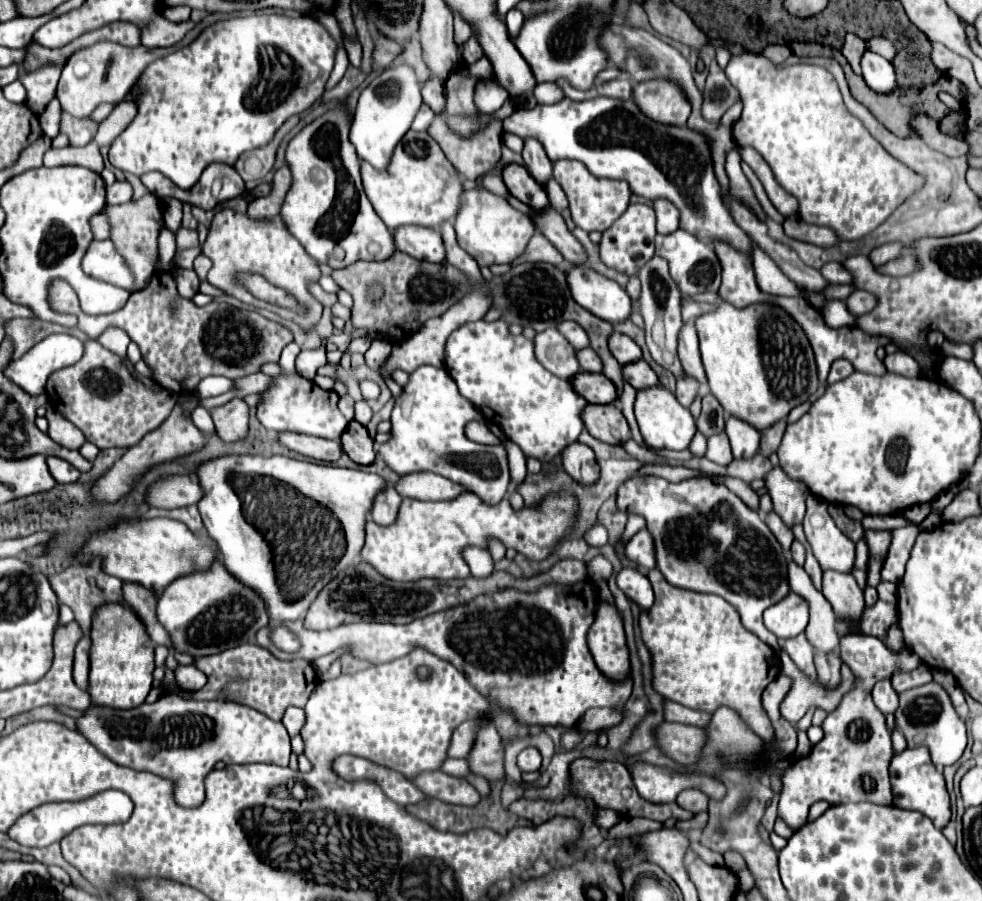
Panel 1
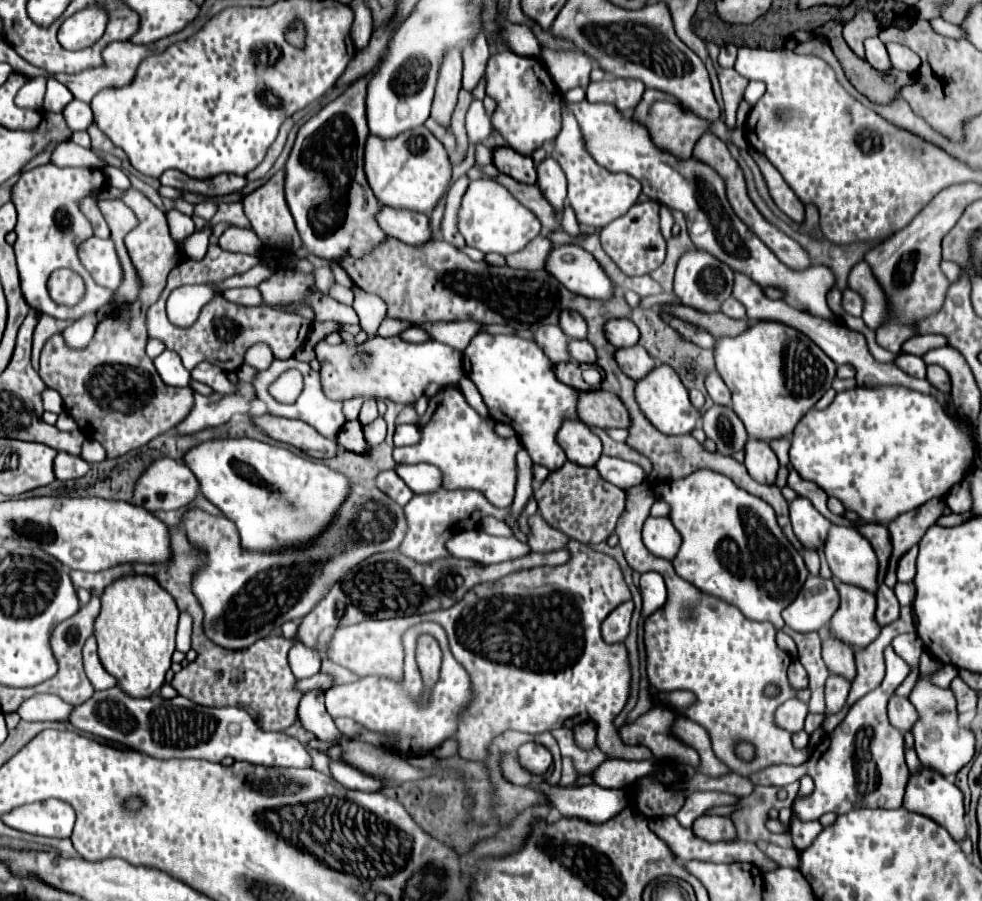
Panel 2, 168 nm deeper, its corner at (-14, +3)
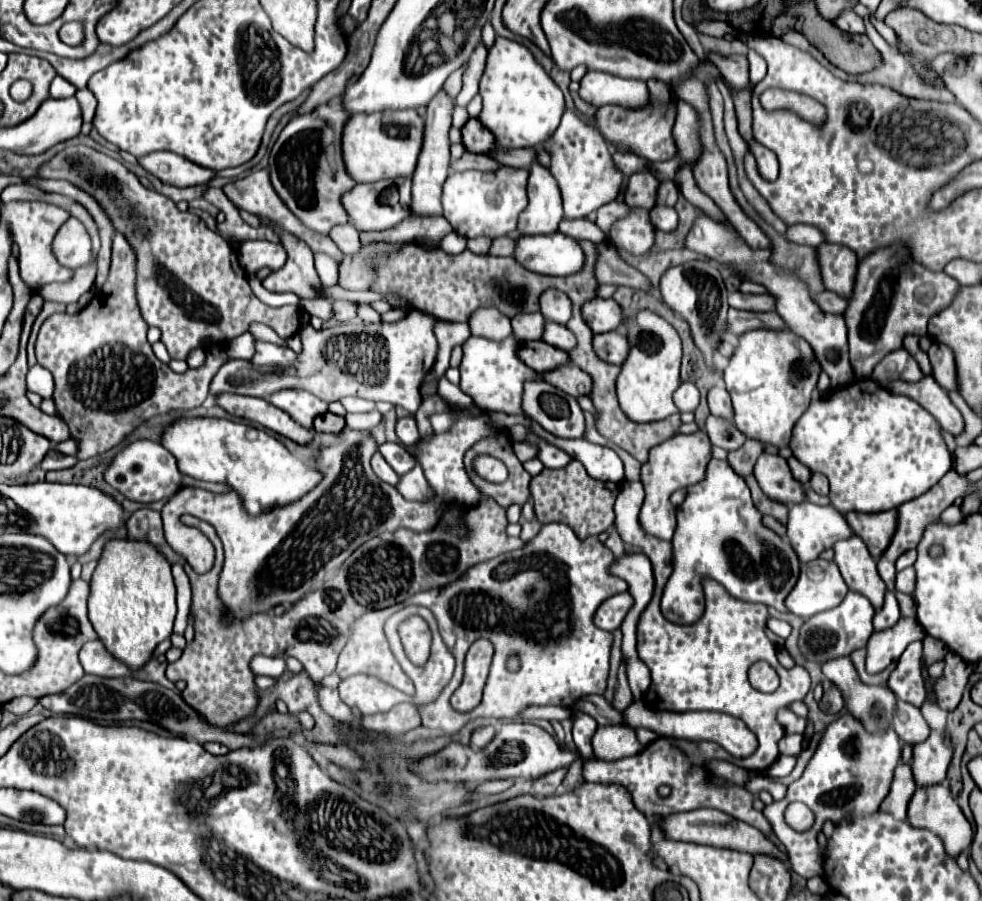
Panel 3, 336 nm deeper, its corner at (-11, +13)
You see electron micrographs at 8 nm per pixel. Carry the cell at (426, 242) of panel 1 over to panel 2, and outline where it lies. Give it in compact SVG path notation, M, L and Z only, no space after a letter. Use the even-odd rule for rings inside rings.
M382 205L382 211L378 211L378 225L382 225L388 237L408 245L424 245L430 241L430 223L424 213L410 213L410 209L390 209L388 205Z

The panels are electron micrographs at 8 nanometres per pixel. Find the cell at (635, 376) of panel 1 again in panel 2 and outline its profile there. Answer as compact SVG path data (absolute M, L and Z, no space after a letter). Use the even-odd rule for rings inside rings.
M634 345L630 349L616 349L614 359L618 361L618 367L622 373L626 373L630 379L642 379L646 373L654 369L654 359L646 353L642 345Z

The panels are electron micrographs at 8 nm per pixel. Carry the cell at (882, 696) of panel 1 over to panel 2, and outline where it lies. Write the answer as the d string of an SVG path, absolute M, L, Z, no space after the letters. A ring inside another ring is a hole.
M892 695L890 703L888 703L888 717L890 717L890 723L902 733L912 731L914 723L918 721L918 713L916 713L914 705L908 699L902 699L896 695Z

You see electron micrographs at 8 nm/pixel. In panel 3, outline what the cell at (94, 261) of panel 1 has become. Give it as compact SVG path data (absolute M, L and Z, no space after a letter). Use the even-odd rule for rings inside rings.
M71 217L55 235L55 257L65 263L65 267L77 269L95 261L95 253L91 249L91 237L85 231L83 223Z

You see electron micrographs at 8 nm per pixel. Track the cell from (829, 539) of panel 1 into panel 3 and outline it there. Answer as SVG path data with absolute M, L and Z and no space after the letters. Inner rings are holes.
M851 535L849 539L837 541L833 545L837 563L847 587L851 591L859 591L861 595L867 595L871 599L871 605L879 609L883 605L885 595L885 583L877 573L877 561L871 557L867 545L859 535Z

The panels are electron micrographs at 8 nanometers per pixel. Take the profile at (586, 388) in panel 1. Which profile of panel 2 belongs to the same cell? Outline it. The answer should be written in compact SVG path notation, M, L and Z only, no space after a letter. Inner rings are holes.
M568 361L566 365L554 365L554 375L560 377L562 383L578 389L578 391L588 391L588 389L598 389L600 385L596 387L588 387L588 383L582 379L582 371L584 371L586 365L580 365L576 361Z

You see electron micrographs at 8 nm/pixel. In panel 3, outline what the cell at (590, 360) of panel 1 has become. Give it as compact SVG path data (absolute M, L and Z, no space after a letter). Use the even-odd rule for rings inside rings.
M547 323L547 331L543 335L543 341L553 345L553 347L559 347L559 349L565 349L565 351L571 351L577 341L575 341L575 335L565 327L565 325L559 325L559 323Z

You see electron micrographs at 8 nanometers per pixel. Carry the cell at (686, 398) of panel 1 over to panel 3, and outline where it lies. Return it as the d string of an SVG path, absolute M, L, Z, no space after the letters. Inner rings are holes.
M681 383L675 391L675 405L681 411L695 411L699 405L699 389L693 383Z

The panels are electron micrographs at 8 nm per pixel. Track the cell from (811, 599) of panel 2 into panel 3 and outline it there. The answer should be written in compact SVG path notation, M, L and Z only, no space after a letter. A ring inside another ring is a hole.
M815 559L801 565L799 581L787 595L785 605L793 615L809 619L819 611L837 607L847 591L847 583L837 565L833 561Z

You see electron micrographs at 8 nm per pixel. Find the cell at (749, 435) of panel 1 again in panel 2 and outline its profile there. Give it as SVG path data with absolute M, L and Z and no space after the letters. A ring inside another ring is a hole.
M748 439L746 443L746 461L744 461L750 477L754 477L758 483L774 485L776 473L778 473L778 459L774 451L768 447L766 441Z

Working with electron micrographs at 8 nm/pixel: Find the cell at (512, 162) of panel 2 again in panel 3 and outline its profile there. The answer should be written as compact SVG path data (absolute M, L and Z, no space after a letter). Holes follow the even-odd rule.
M469 119L463 127L463 145L471 153L491 153L497 147L495 135L481 125L479 119Z

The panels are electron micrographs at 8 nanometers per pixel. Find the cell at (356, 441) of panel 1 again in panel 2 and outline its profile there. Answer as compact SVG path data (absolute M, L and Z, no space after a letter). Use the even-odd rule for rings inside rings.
M346 421L346 425L342 425L342 429L338 431L336 437L338 445L342 445L346 451L354 451L354 453L364 453L366 447L366 439L362 433L362 425L358 421Z

